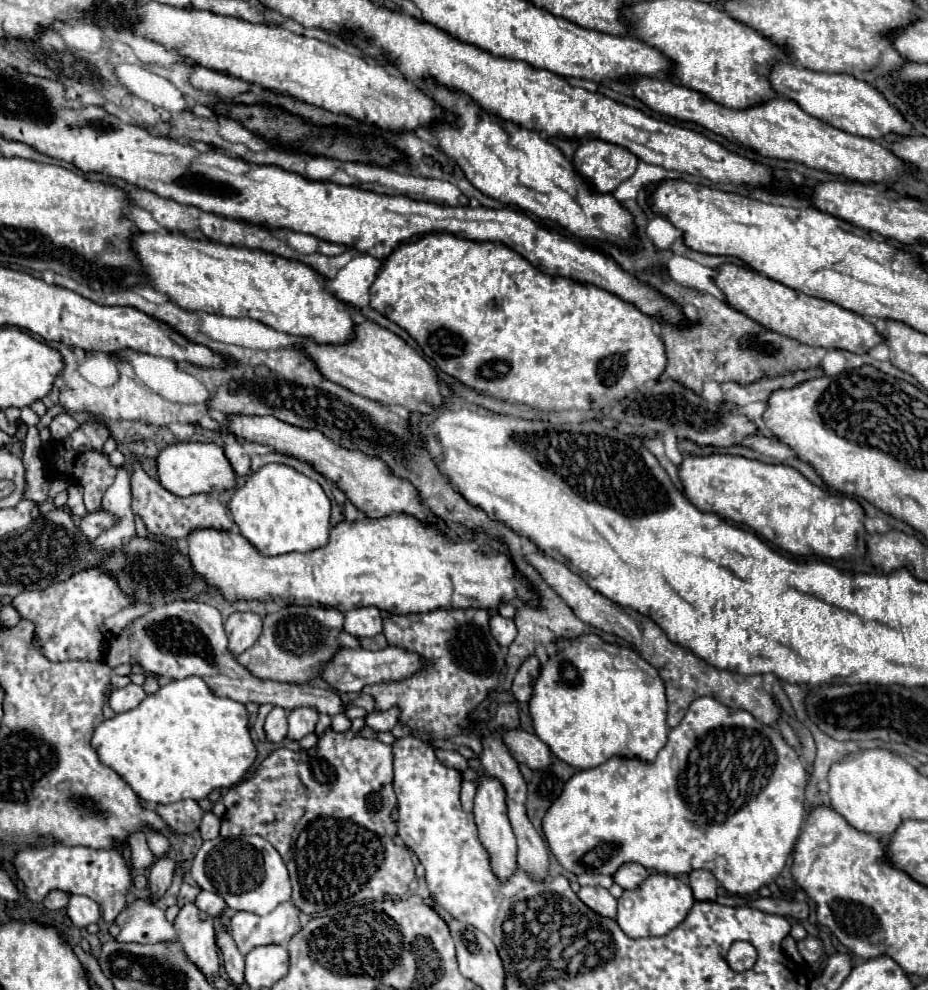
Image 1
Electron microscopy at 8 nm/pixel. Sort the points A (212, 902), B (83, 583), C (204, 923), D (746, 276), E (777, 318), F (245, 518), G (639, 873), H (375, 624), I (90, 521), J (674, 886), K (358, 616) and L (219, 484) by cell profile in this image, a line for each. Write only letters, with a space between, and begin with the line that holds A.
A
B
C
D E
F
G
H K
I
J
L

